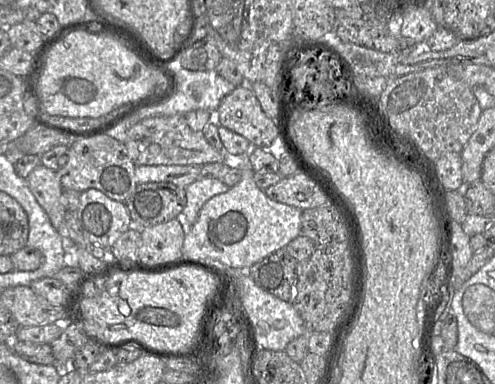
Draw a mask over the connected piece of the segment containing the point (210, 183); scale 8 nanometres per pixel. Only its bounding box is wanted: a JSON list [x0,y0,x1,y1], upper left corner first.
[181,178,230,225]

